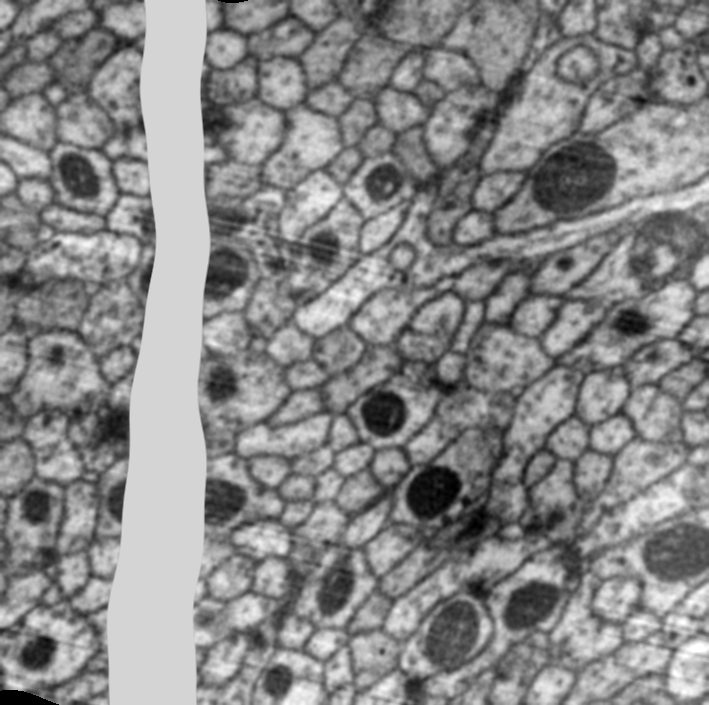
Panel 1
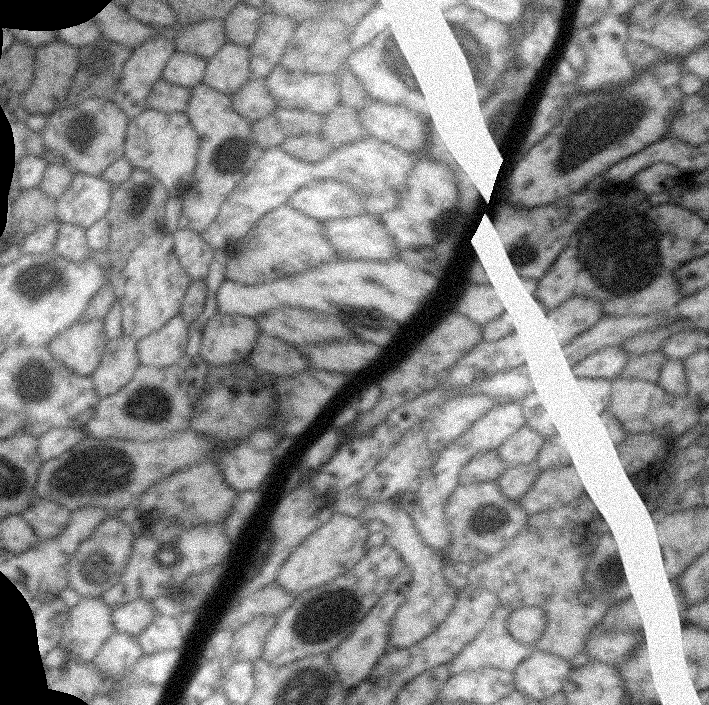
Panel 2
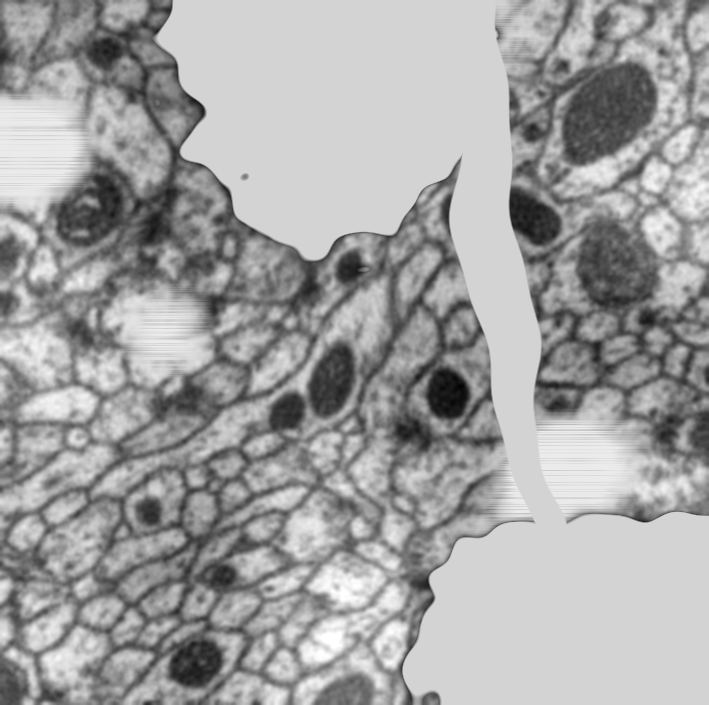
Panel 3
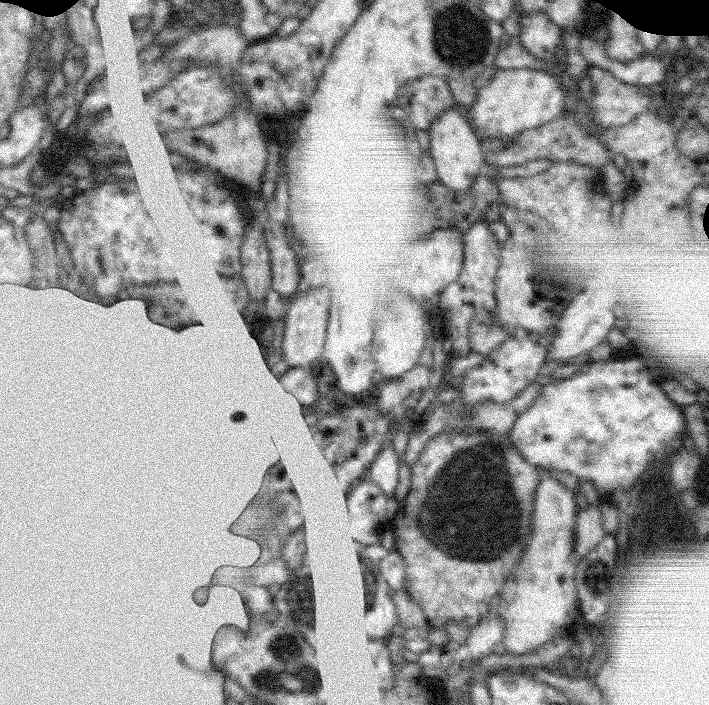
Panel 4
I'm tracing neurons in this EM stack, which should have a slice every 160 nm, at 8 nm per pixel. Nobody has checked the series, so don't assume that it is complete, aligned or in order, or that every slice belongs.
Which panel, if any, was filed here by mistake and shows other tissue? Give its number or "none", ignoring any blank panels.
4

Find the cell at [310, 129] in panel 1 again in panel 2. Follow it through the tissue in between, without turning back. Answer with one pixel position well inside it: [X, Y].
[225, 158]

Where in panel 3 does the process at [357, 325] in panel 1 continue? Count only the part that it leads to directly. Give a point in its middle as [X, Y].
[245, 348]

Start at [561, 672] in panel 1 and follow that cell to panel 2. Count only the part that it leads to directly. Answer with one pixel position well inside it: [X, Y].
[483, 686]

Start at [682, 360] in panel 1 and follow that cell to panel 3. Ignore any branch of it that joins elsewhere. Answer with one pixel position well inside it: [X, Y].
[572, 363]

